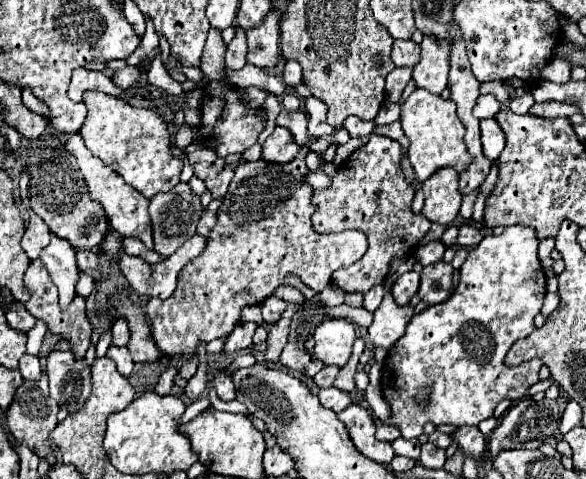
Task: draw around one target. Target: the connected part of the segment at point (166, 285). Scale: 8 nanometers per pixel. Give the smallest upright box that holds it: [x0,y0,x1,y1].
[119,236,205,298]

